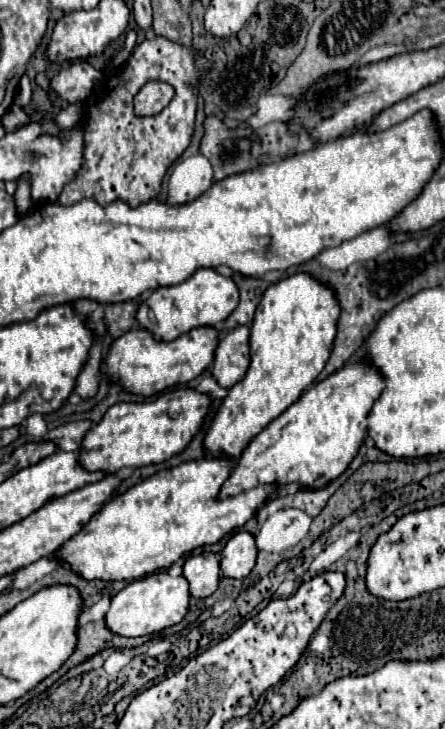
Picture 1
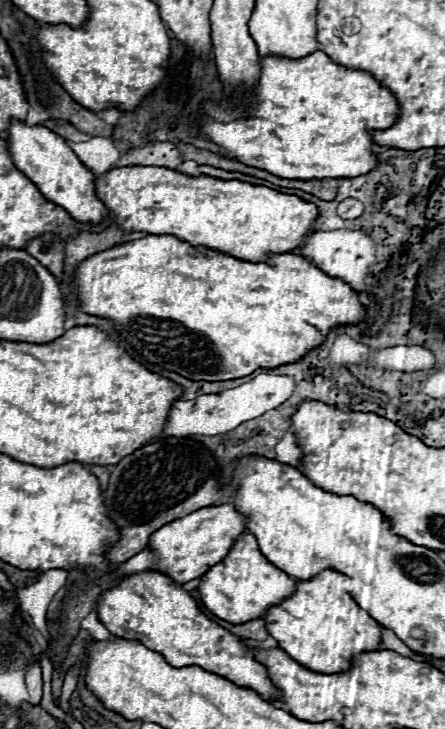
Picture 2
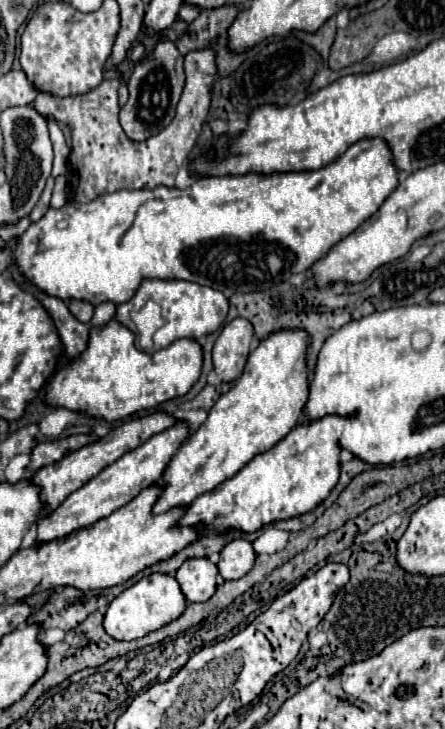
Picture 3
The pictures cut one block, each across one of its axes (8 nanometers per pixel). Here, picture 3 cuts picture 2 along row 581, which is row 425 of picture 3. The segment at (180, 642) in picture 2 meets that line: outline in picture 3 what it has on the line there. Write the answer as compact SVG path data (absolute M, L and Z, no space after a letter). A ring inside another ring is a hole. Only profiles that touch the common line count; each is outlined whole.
M154 412L154 414L148 414L148 416L136 418L136 420L128 420L122 426L114 428L102 440L88 444L88 446L64 456L62 460L58 460L56 464L50 464L48 468L40 468L40 472L36 472L30 482L40 488L40 500L42 500L42 506L44 506L42 514L46 516L52 510L56 510L66 500L66 496L70 496L74 490L78 490L82 484L86 484L90 478L94 478L100 470L104 470L106 466L116 462L122 454L126 454L126 452L138 448L140 444L144 444L154 434L170 428L174 422L176 422L176 418L172 418L170 414L164 414L164 412Z

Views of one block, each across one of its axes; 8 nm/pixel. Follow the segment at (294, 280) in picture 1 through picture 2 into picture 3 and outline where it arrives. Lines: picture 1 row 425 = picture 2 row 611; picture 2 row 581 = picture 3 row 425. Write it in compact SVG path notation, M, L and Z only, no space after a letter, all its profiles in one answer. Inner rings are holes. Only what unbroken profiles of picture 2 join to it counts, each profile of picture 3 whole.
M280 330L268 336L250 352L244 374L234 382L234 386L218 398L218 402L208 412L206 422L180 446L176 456L170 460L168 468L160 478L160 496L152 508L154 514L172 510L176 506L190 506L200 494L214 490L220 482L232 478L244 464L248 464L260 452L268 452L276 442L280 442L300 420L302 408L308 398L308 378L306 378L306 346L308 334L304 330Z

